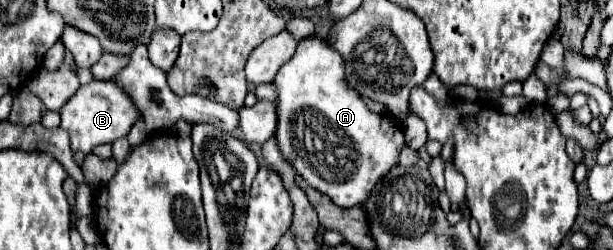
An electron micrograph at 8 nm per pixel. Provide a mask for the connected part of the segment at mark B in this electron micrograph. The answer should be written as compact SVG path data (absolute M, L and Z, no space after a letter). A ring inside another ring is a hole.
M91 81L89 85L81 85L75 95L69 97L69 101L61 107L61 129L69 133L71 139L71 151L73 153L91 153L93 147L103 143L113 143L119 137L127 135L135 119L141 115L125 97L117 85L111 81Z

